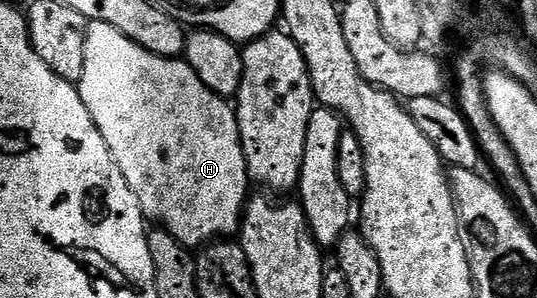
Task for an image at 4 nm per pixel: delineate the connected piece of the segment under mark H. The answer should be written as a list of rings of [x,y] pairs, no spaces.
[[[92,21],[87,29],[87,61],[83,61],[83,77],[79,90],[83,97],[83,105],[87,105],[99,133],[103,133],[103,141],[107,141],[107,149],[111,149],[115,157],[115,165],[119,165],[119,173],[123,173],[127,185],[131,185],[131,193],[135,193],[135,197],[139,200],[139,209],[143,209],[146,220],[153,222],[154,219],[157,222],[154,224],[160,225],[167,233],[171,233],[171,237],[175,237],[190,249],[200,249],[207,243],[221,241],[238,234],[245,213],[247,196],[250,194],[251,180],[241,148],[237,113],[228,98],[215,94],[211,89],[207,89],[207,85],[203,85],[203,81],[199,81],[195,69],[191,69],[191,65],[186,63],[184,58],[168,59],[151,53],[135,41],[131,41],[131,37],[119,33],[115,25]]]

